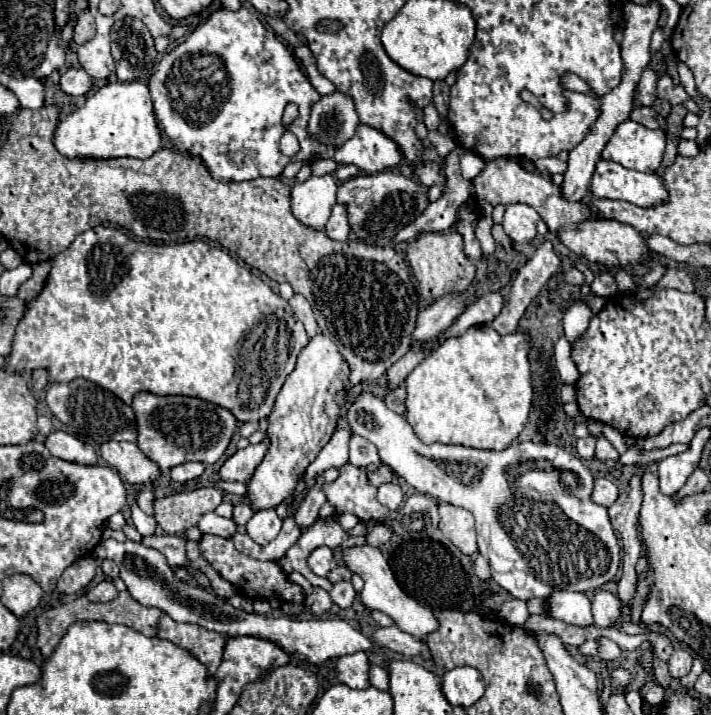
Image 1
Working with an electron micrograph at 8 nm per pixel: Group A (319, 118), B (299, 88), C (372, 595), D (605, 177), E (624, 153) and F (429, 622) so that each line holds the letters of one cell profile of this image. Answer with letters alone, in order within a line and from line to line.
A
B
C F
D
E

